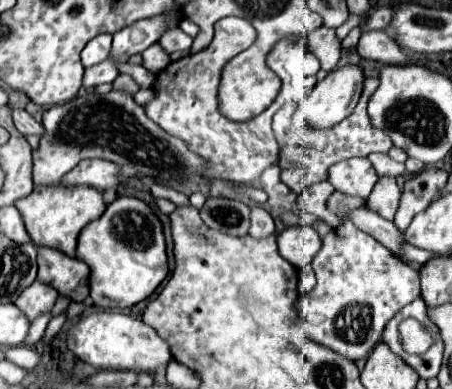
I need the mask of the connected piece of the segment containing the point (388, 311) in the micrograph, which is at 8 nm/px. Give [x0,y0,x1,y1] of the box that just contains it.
[297,191,421,361]

